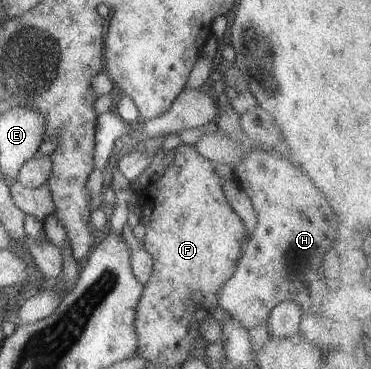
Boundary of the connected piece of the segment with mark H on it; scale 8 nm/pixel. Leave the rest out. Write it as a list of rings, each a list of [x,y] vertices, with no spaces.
[[[265,151],[249,152],[235,167],[232,167],[234,179],[243,193],[249,197],[256,221],[236,263],[233,275],[222,288],[219,288],[218,305],[247,331],[266,321],[270,311],[278,303],[295,303],[302,311],[302,315],[316,314],[320,311],[317,285],[319,275],[315,271],[330,262],[324,257],[324,253],[330,252],[329,246],[334,242],[336,235],[331,227],[329,207],[323,207],[323,197],[317,193],[315,185],[305,175],[299,175],[295,167],[291,167],[287,158],[288,156],[265,153]]]

